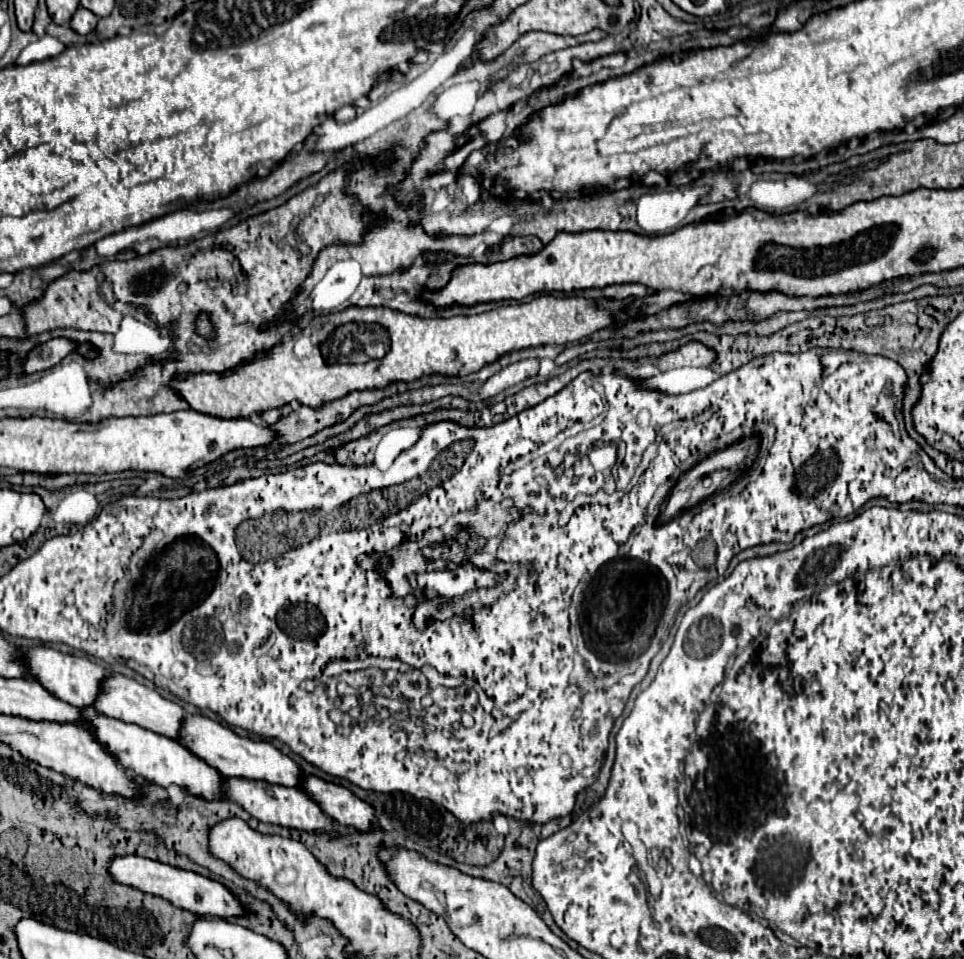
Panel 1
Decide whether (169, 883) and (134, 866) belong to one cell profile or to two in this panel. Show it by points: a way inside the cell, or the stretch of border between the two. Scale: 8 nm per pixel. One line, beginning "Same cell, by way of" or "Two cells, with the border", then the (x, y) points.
Same cell, by way of (152, 880)

